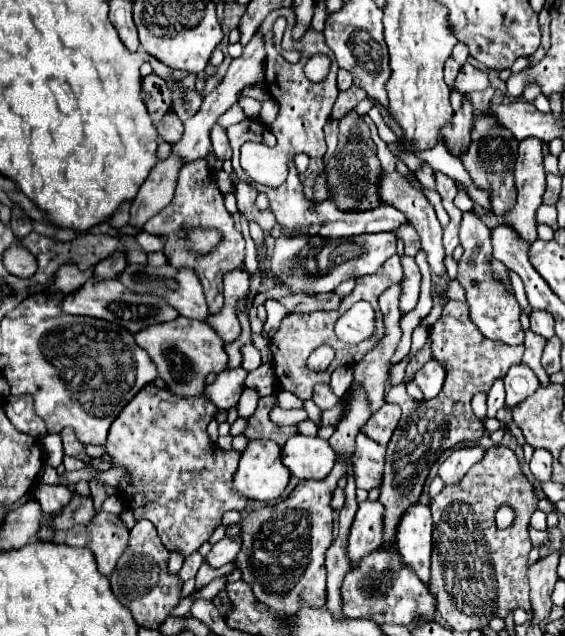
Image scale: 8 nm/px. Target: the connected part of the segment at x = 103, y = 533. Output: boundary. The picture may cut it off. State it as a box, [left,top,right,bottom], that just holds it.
[64,510,130,576]

